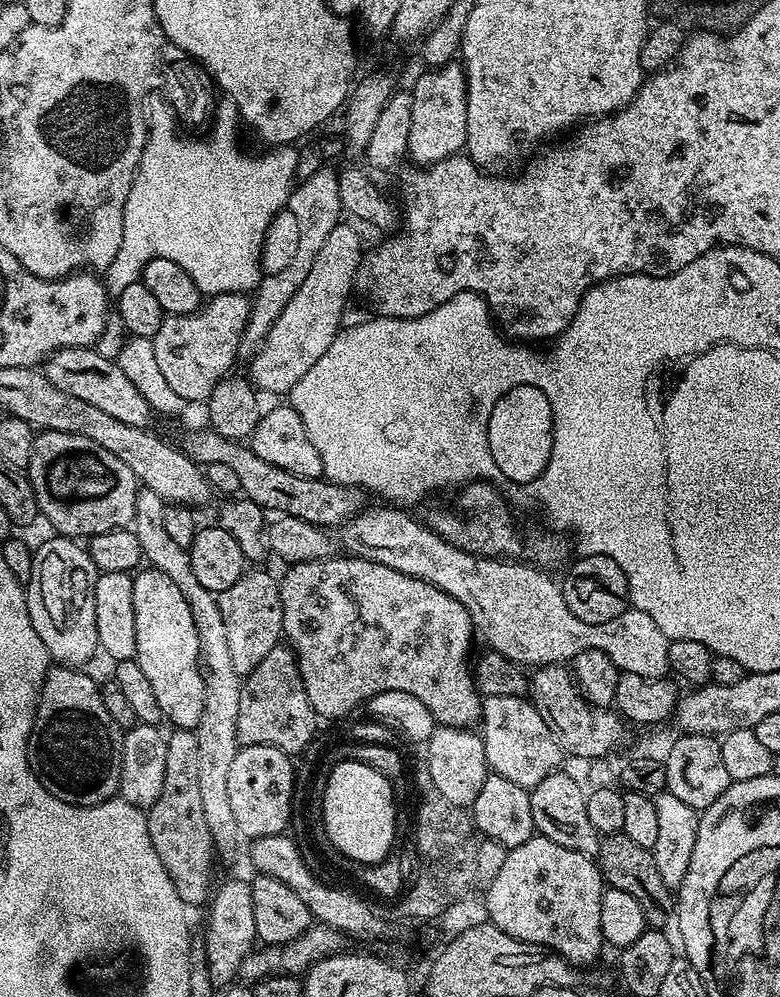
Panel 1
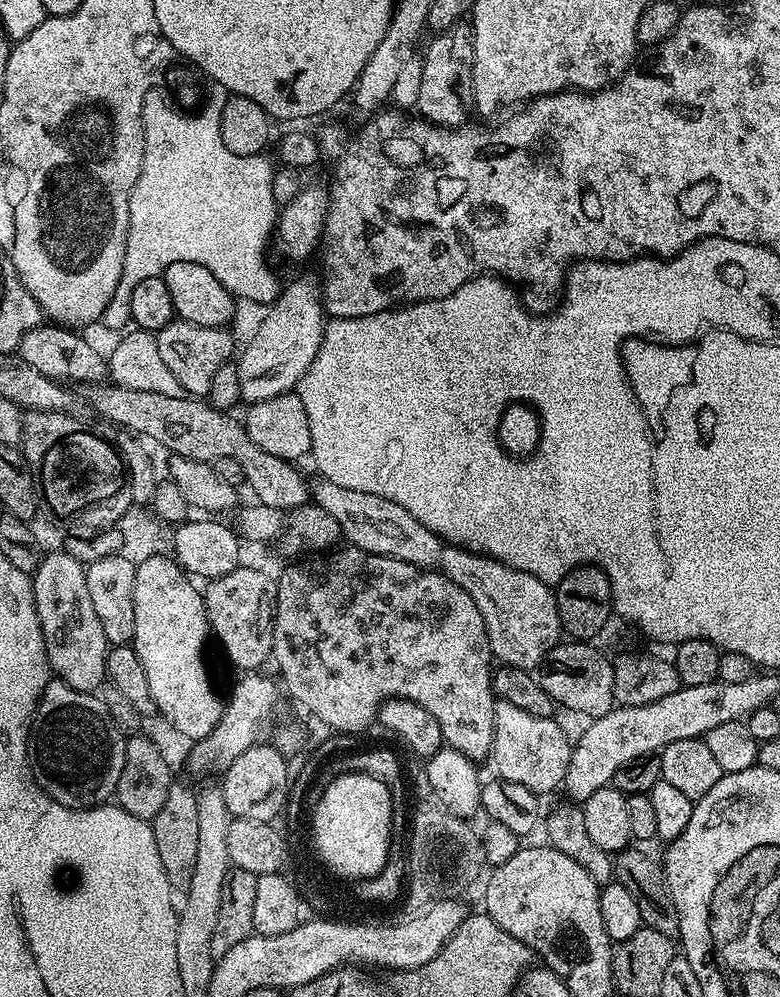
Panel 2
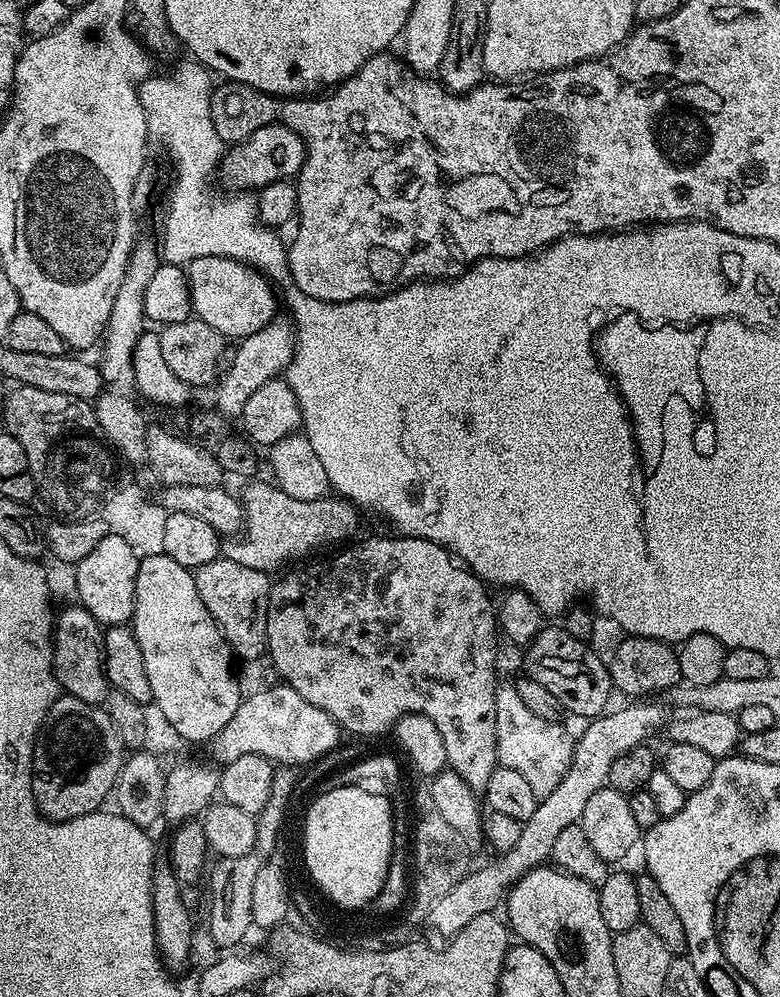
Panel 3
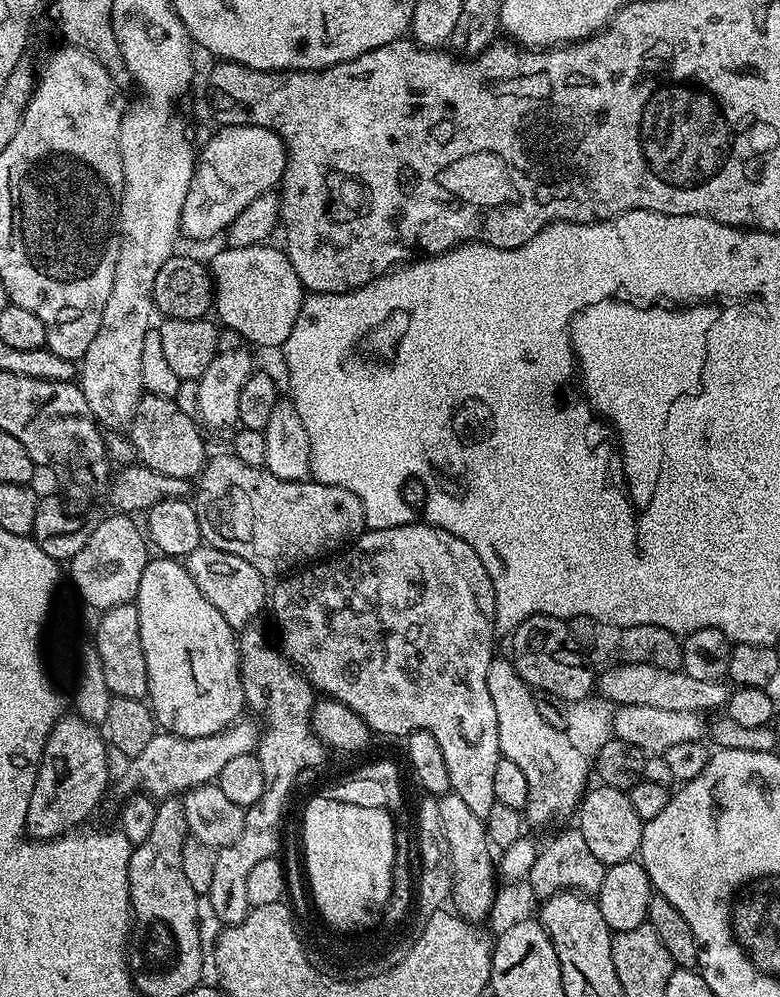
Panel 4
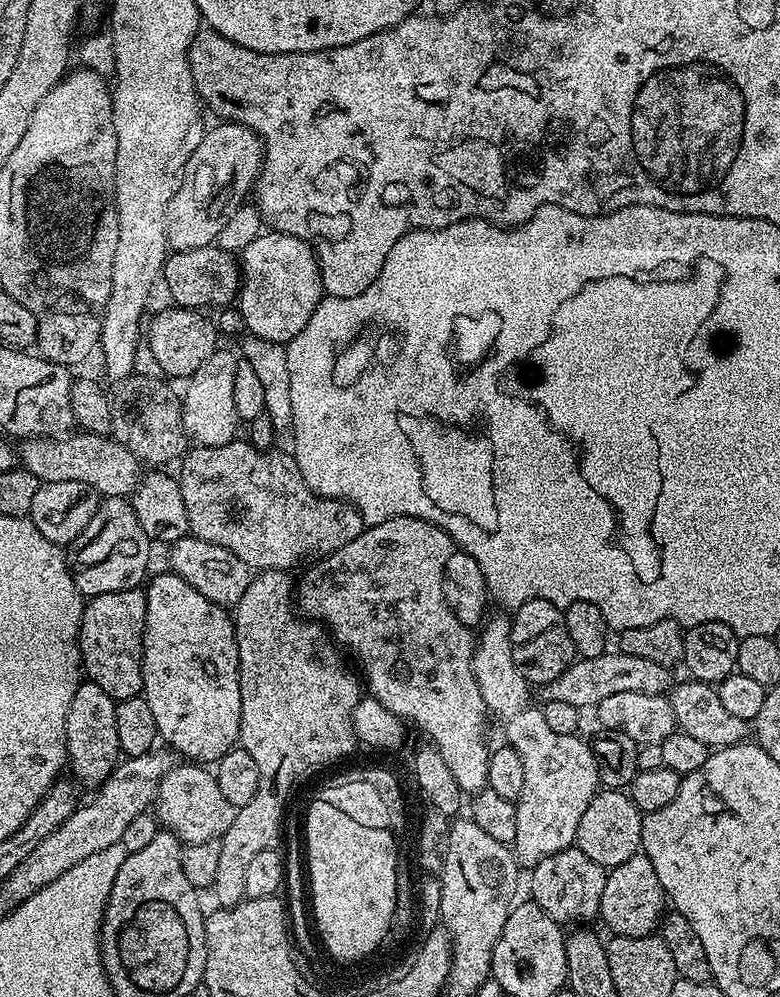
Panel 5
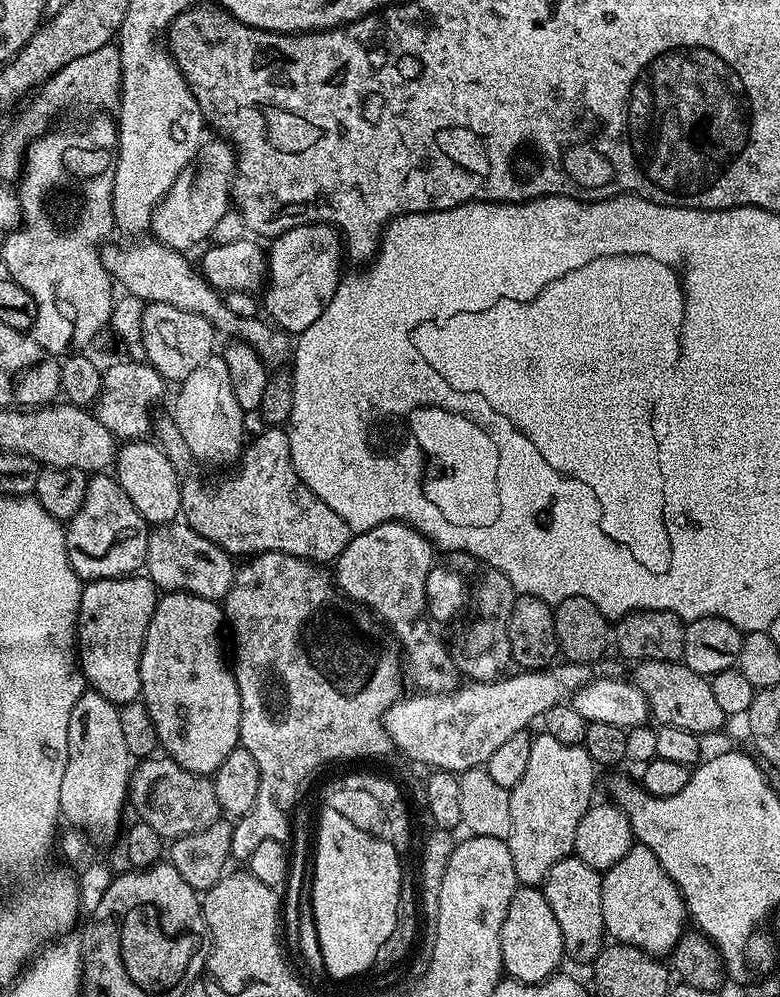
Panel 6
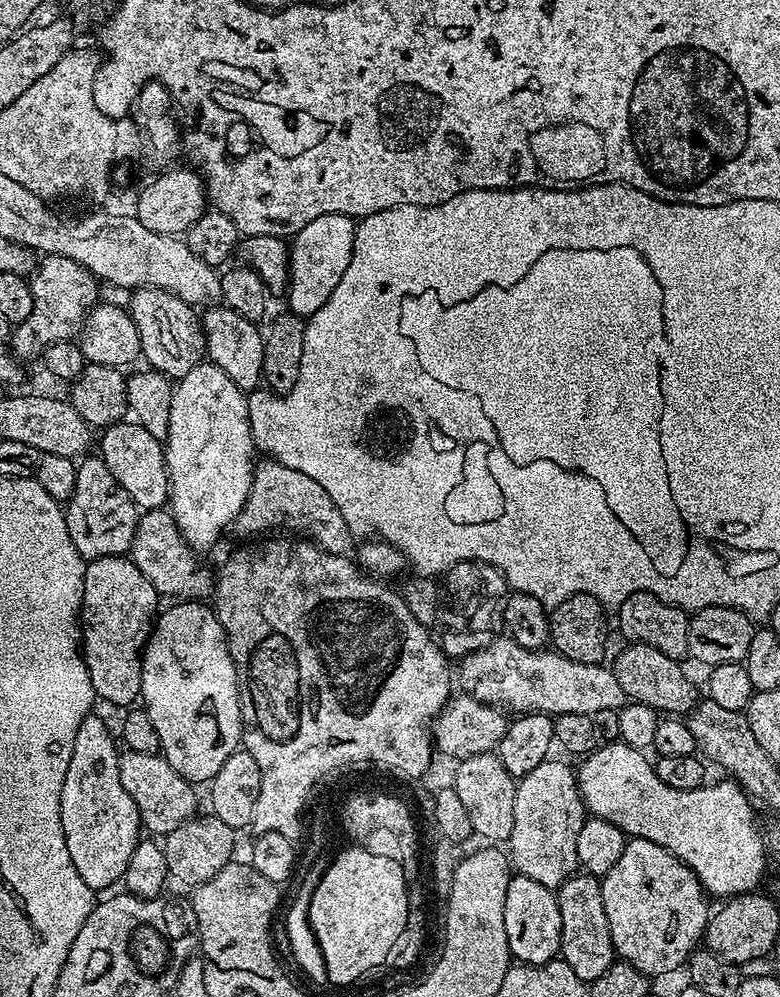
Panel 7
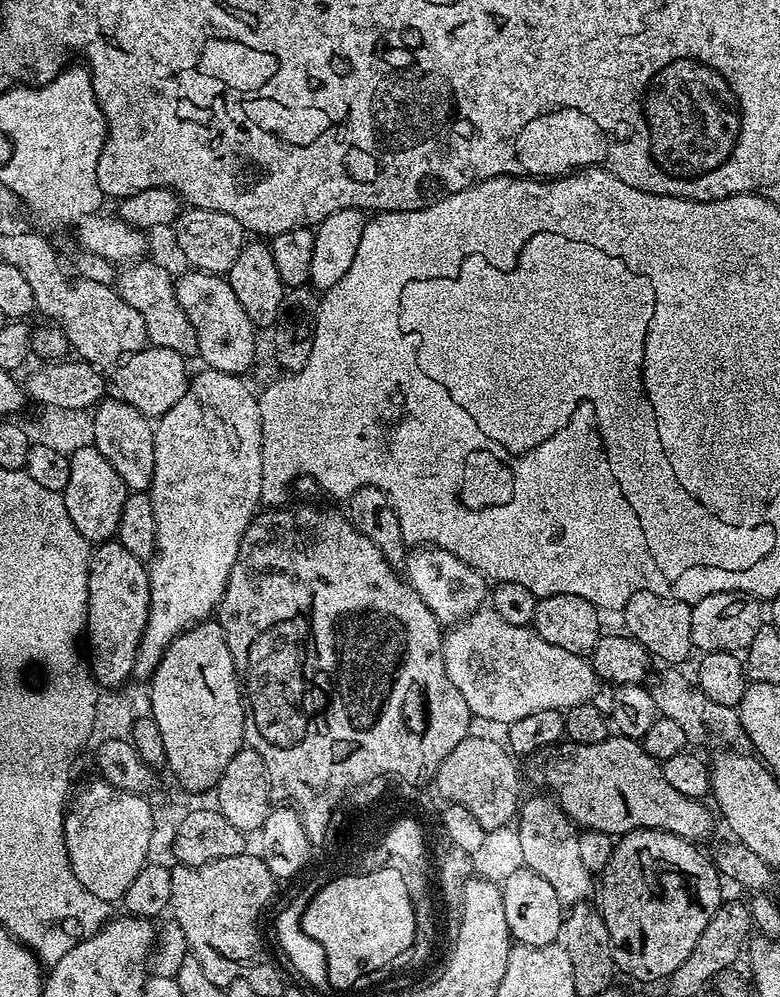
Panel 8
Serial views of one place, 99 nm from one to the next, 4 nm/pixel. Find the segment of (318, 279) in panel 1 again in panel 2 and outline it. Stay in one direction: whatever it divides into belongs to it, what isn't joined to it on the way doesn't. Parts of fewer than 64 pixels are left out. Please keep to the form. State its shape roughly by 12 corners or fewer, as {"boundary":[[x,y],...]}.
{"boundary":[[321,289],[281,291],[238,352],[240,399],[291,392],[324,337]]}

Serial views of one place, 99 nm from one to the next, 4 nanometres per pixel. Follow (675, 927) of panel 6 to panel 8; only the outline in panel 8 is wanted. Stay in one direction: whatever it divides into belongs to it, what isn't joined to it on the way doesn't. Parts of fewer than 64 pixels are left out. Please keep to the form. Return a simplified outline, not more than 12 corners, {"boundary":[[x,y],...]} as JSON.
{"boundary":[[661,828],[598,880],[614,962],[667,981],[722,905],[722,876]]}

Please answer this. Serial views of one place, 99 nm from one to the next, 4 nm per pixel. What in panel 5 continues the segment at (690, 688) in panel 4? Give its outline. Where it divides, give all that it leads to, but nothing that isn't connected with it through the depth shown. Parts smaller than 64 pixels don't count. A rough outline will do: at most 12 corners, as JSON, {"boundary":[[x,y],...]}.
{"boundary":[[619,650],[577,658],[543,699],[595,709],[673,687],[658,662]]}

